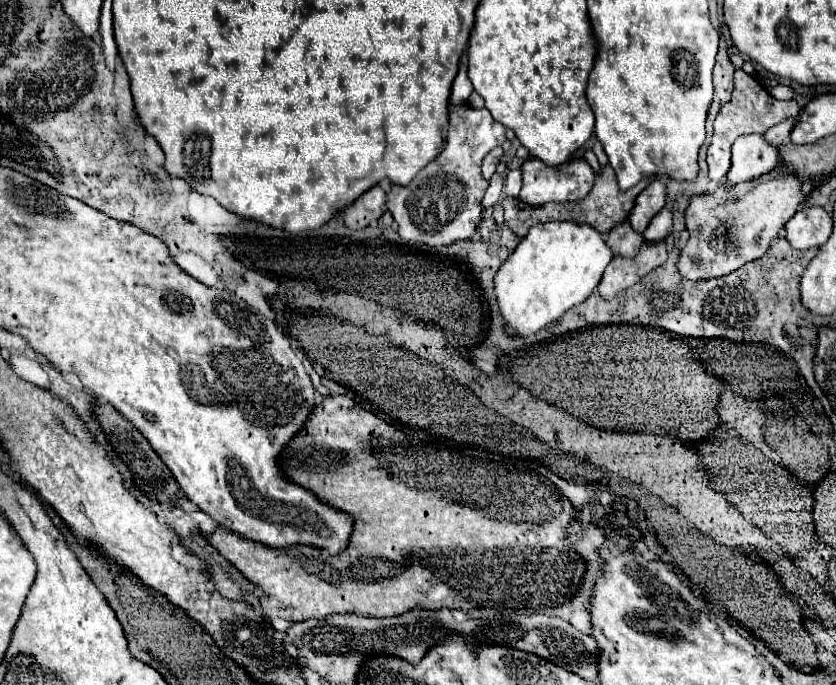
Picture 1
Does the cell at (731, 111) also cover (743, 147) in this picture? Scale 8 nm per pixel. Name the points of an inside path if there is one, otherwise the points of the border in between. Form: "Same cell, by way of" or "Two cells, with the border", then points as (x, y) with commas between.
Two cells, with the border (723, 183), (731, 166), (732, 146), (733, 143), (737, 140), (737, 137), (740, 137), (741, 135), (763, 134)

